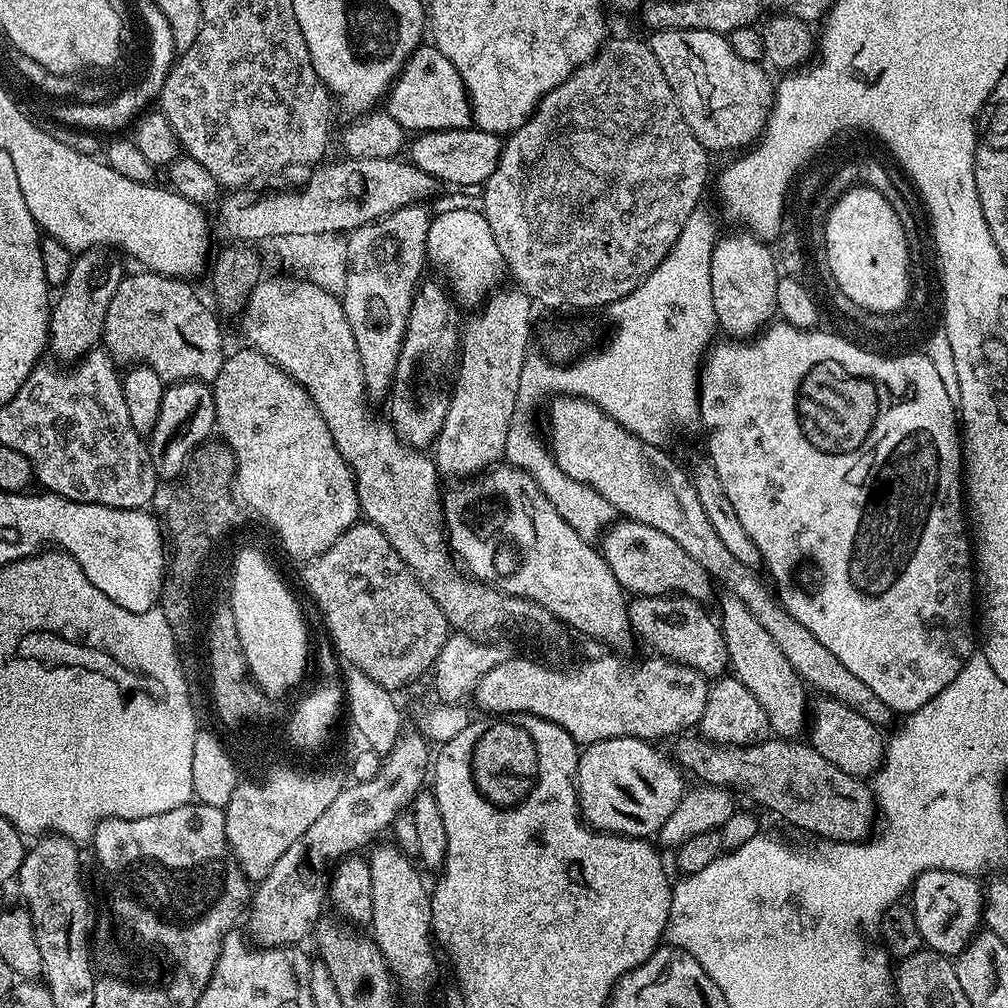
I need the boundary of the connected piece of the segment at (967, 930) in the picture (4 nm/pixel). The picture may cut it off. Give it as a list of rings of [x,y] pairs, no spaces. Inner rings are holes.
[[[933,866],[919,873],[910,884],[910,907],[918,922],[924,944],[944,956],[955,957],[956,953],[973,936],[982,924],[984,914],[984,888],[968,872],[955,872]]]

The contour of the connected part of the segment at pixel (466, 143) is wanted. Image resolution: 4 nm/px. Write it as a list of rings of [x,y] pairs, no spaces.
[[[475,126],[422,132],[413,137],[406,148],[407,159],[411,160],[414,166],[436,176],[439,181],[457,184],[457,189],[460,190],[483,185],[484,181],[490,178],[500,152],[504,149],[504,140],[497,133],[487,132]]]

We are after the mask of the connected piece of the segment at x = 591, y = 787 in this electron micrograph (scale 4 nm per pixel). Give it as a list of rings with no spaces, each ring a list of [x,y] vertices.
[[[607,736],[604,740],[593,741],[592,744],[587,745],[587,747],[579,753],[576,761],[576,799],[580,805],[581,817],[583,817],[591,827],[597,830],[605,830],[607,832],[644,838],[649,835],[647,832],[655,833],[660,824],[663,823],[665,817],[670,815],[674,806],[678,804],[681,796],[684,795],[686,791],[686,783],[684,784],[683,778],[680,777],[680,774],[682,775],[681,769],[677,767],[669,757],[668,761],[667,758],[664,757],[663,754],[652,744],[655,743],[649,742],[647,739],[639,736]]]

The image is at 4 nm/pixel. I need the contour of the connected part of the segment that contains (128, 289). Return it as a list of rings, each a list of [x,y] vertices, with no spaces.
[[[139,270],[133,274],[125,275],[118,282],[114,296],[110,298],[110,306],[106,310],[104,319],[103,347],[113,361],[124,366],[133,362],[148,364],[165,382],[178,380],[203,380],[211,382],[224,364],[226,349],[224,349],[224,336],[220,333],[220,324],[216,321],[217,313],[211,307],[200,301],[200,296],[191,288],[191,283],[180,278],[162,276],[151,270]]]

